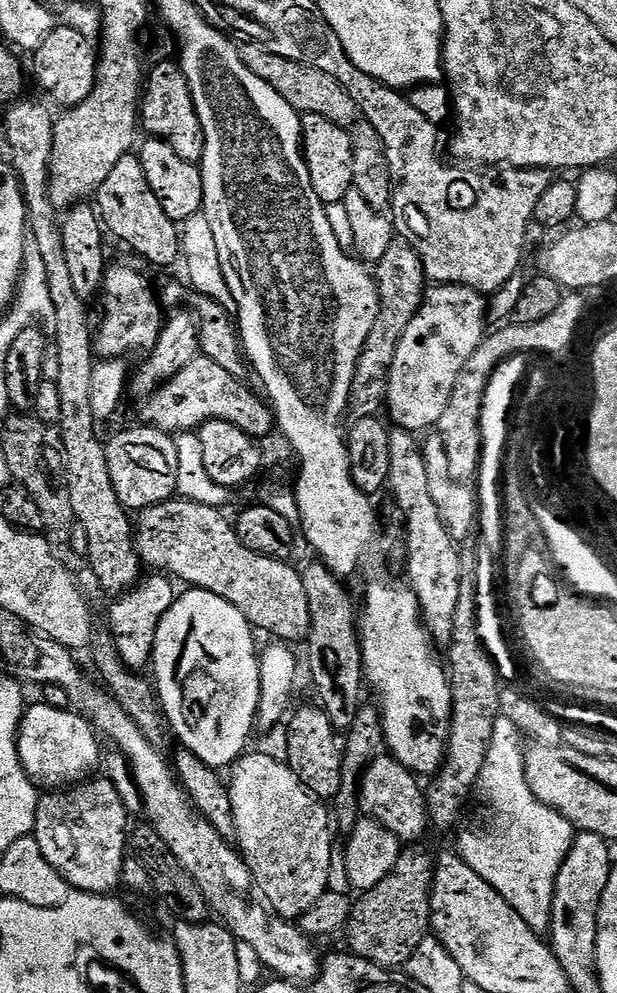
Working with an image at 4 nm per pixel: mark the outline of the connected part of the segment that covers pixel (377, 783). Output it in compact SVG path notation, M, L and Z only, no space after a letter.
M391 754L377 755L376 759L367 770L364 771L364 779L360 781L360 811L367 819L377 820L390 834L394 834L402 842L420 842L424 831L429 831L430 821L428 819L428 802L425 789L420 788L417 773L409 770L397 762L396 757Z

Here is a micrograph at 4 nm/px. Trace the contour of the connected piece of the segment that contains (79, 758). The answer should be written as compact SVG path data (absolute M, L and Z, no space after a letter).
M36 704L32 708L31 705L25 711L16 737L20 765L40 790L63 790L79 784L89 779L95 768L97 771L102 760L101 741L92 725L80 713L61 708L51 708L48 704Z

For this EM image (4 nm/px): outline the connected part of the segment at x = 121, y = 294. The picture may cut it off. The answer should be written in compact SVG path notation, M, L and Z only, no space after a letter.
M115 264L104 273L102 301L104 300L104 317L98 320L94 332L94 352L97 357L106 360L127 357L127 352L135 346L136 340L155 341L160 335L162 320L156 315L162 312L157 303L158 296L154 284L147 280L136 268L128 264Z

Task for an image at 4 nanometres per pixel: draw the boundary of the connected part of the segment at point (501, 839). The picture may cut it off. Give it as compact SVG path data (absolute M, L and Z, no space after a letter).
M499 716L480 775L480 788L492 808L494 820L486 830L464 833L456 846L458 855L479 877L496 890L537 932L551 927L553 892L565 858L572 849L576 829L560 812L539 802L525 776L523 735L514 722Z

